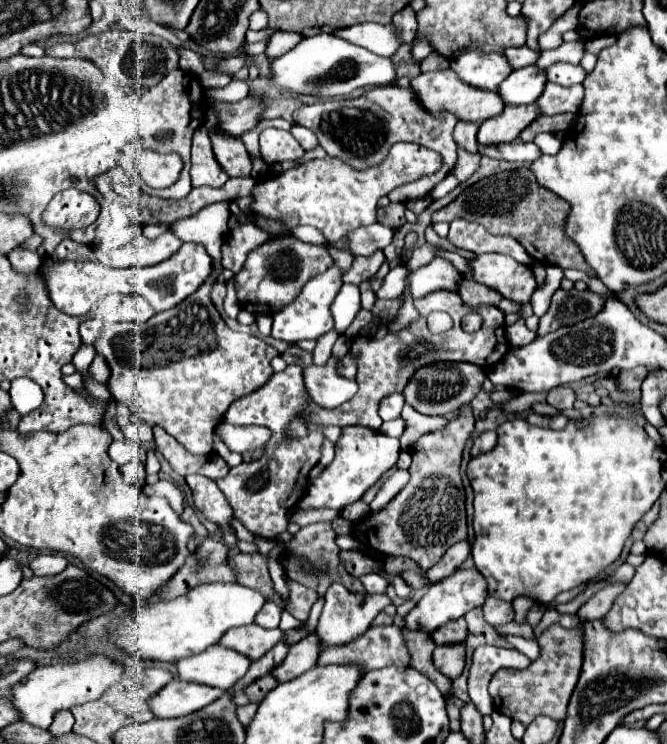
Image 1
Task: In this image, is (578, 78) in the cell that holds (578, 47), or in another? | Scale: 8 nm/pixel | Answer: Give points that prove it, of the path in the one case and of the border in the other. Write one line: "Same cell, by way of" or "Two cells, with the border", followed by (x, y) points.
Two cells, with the border (545, 69), (549, 68), (552, 64), (558, 62), (567, 62), (570, 64), (580, 63)

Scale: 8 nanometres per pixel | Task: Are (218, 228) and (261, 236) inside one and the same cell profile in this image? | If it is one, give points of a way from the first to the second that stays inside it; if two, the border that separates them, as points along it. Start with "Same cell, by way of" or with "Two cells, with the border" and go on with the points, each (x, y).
Two cells, with the border (221, 261), (221, 249), (224, 245), (224, 242), (227, 240), (227, 235), (229, 235), (230, 232)

